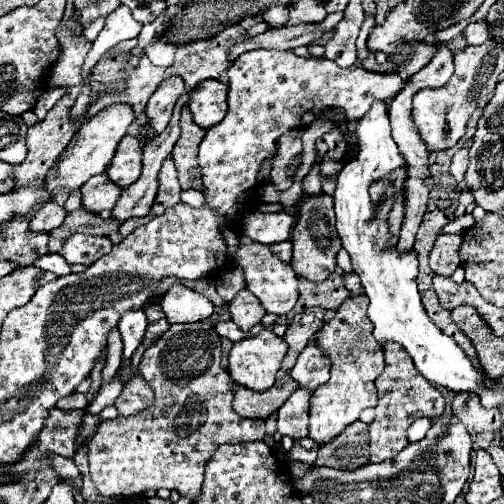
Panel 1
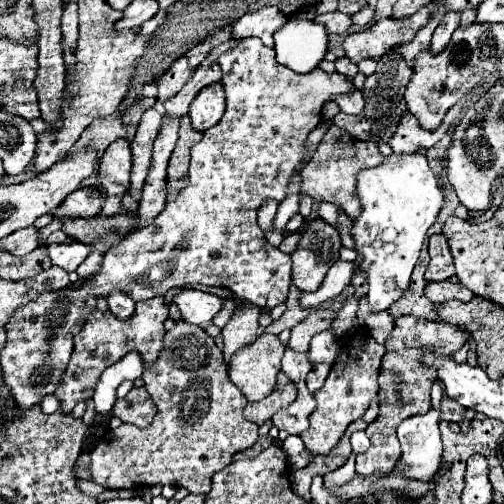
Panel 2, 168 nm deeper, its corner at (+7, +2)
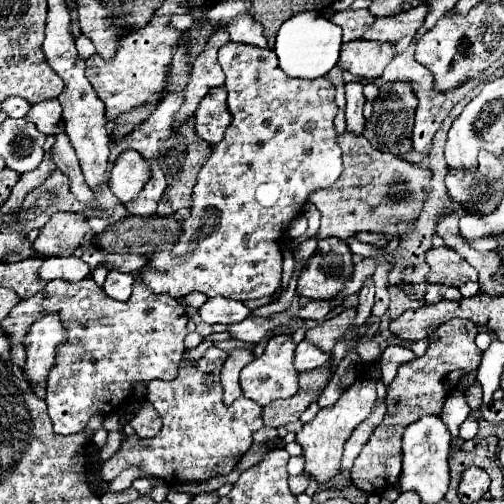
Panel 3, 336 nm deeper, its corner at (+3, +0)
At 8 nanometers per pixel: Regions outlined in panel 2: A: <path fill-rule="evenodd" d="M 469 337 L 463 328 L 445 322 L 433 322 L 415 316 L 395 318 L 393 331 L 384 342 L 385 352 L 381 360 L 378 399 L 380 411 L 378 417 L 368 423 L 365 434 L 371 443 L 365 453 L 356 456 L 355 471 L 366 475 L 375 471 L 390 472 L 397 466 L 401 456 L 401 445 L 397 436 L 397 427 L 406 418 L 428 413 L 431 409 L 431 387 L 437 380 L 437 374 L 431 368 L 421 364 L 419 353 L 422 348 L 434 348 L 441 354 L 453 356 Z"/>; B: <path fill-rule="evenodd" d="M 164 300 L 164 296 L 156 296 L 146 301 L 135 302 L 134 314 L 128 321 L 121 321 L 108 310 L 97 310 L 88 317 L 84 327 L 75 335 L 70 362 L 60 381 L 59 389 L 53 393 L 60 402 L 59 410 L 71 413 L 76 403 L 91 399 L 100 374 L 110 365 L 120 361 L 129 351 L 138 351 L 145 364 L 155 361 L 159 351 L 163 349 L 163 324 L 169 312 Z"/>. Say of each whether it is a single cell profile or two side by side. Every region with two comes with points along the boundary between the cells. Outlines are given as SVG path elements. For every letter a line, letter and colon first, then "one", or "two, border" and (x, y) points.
A: one
B: one

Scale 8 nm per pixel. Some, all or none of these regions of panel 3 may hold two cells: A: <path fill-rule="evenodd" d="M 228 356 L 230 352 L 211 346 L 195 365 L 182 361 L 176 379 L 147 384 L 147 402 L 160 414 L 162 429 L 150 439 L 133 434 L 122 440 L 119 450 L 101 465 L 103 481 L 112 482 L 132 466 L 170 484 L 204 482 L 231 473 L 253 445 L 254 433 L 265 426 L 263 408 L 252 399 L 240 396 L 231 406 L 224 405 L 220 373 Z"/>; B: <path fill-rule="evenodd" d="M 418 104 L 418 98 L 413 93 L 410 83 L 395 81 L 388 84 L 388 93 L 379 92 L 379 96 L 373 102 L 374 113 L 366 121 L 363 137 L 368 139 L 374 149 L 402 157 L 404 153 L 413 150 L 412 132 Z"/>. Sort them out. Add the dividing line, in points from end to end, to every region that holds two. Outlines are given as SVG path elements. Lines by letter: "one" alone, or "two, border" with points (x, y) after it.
A: one
B: one

